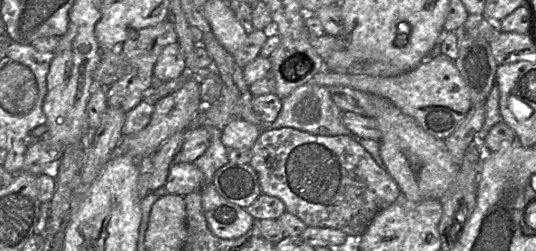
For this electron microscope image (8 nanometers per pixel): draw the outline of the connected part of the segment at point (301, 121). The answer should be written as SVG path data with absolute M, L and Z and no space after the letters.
M313 83L297 87L290 95L282 99L281 111L274 122L264 125L266 128L295 128L314 135L338 136L353 135L342 122L343 111L331 98L330 89Z

